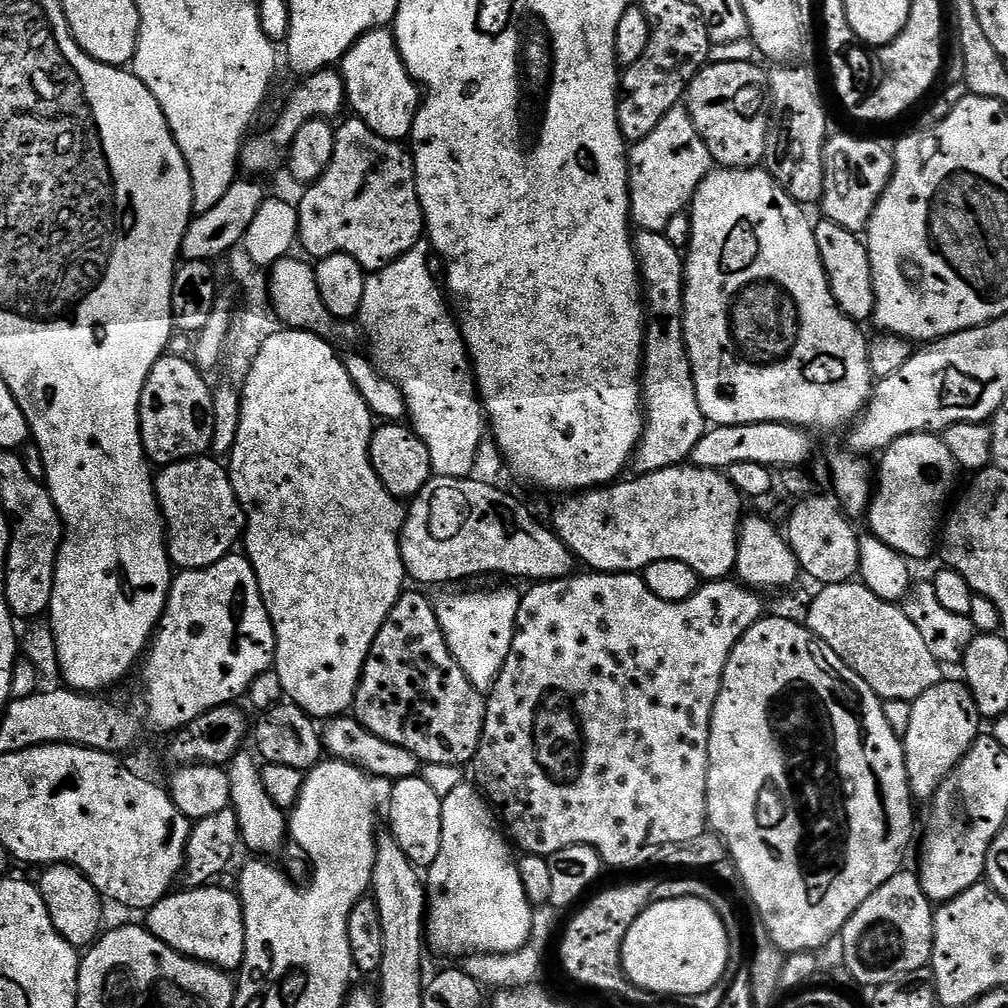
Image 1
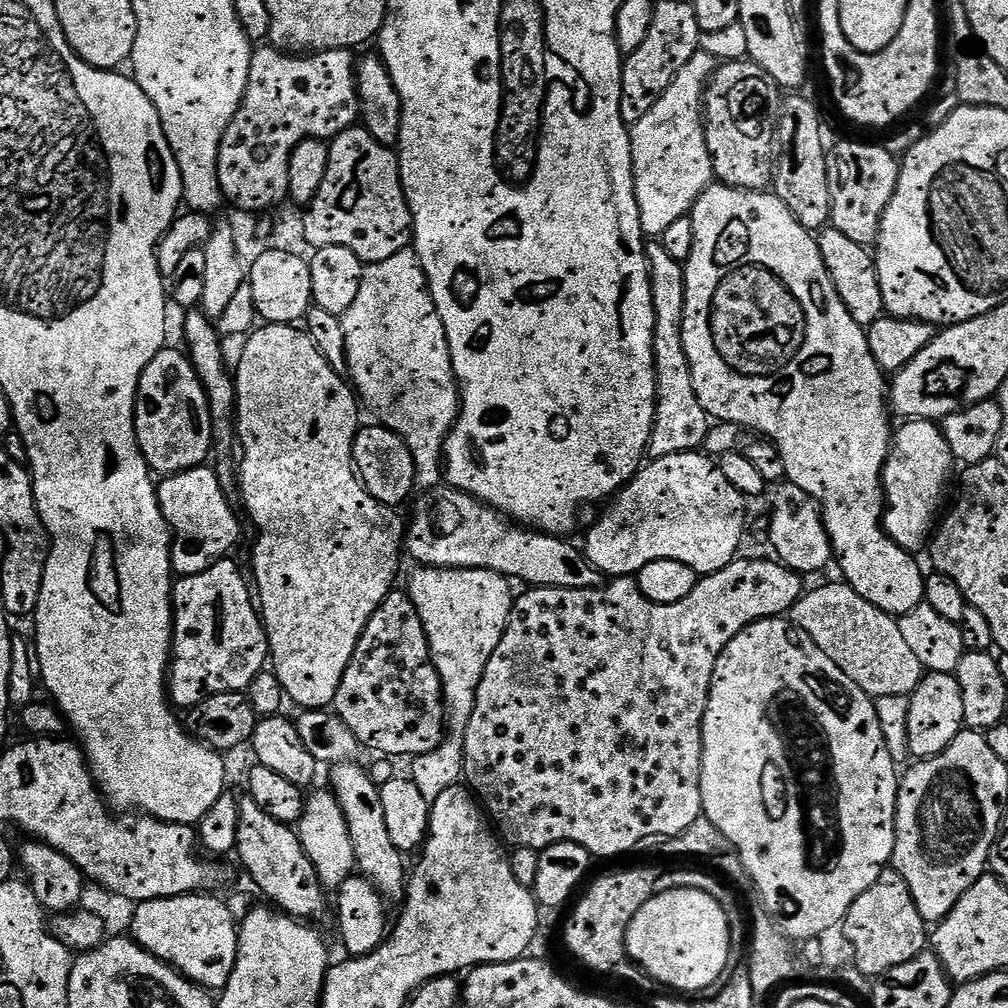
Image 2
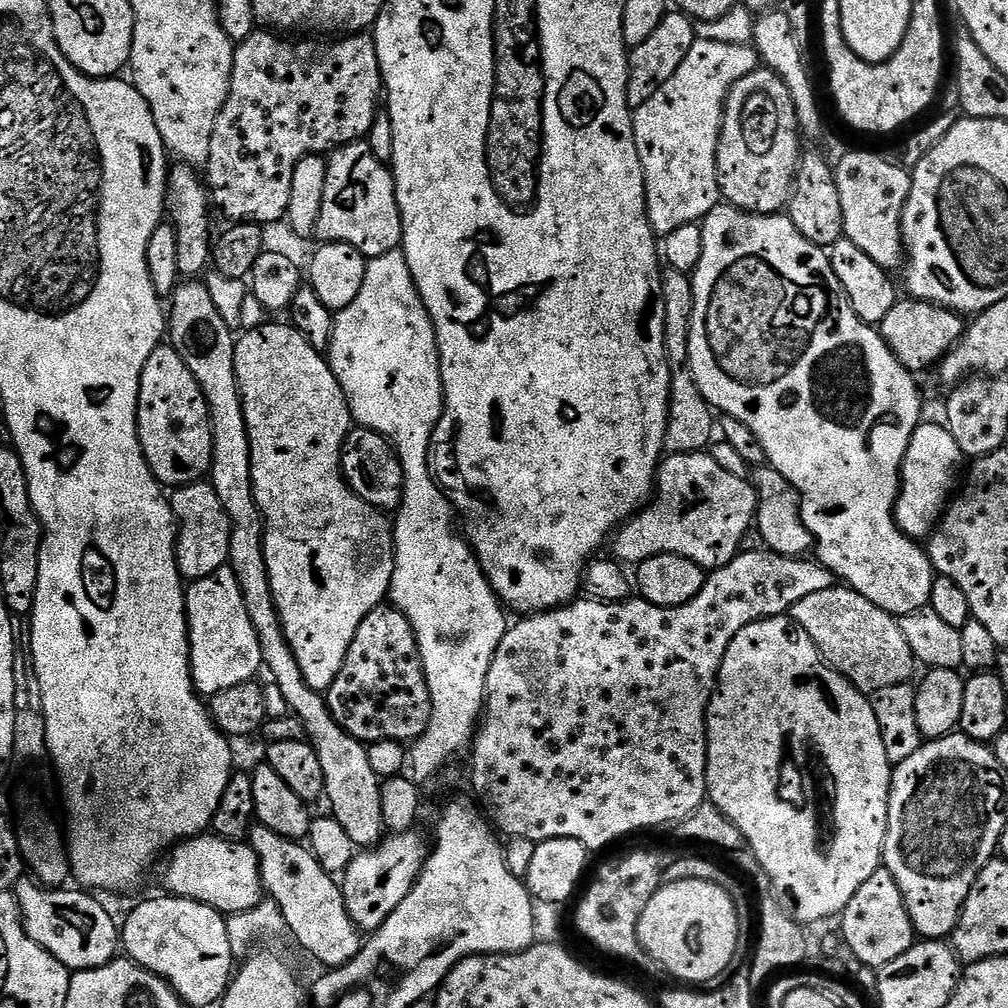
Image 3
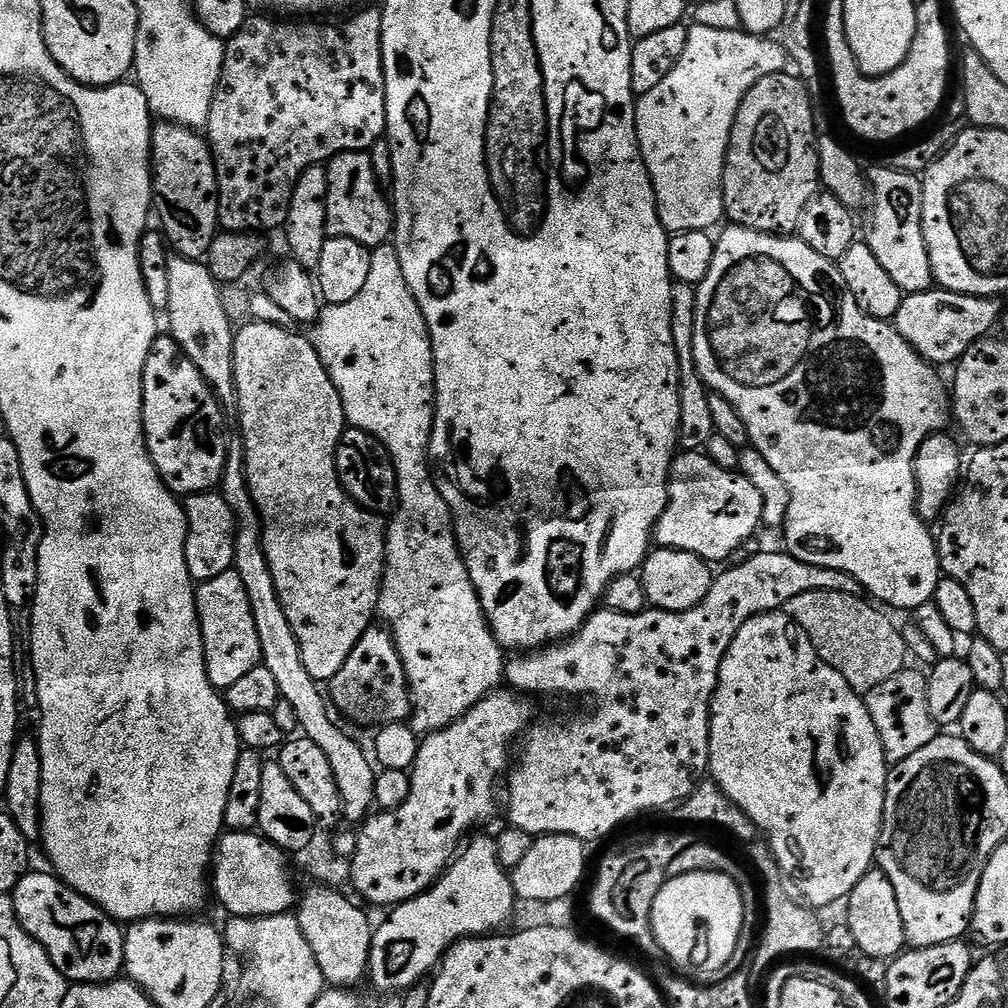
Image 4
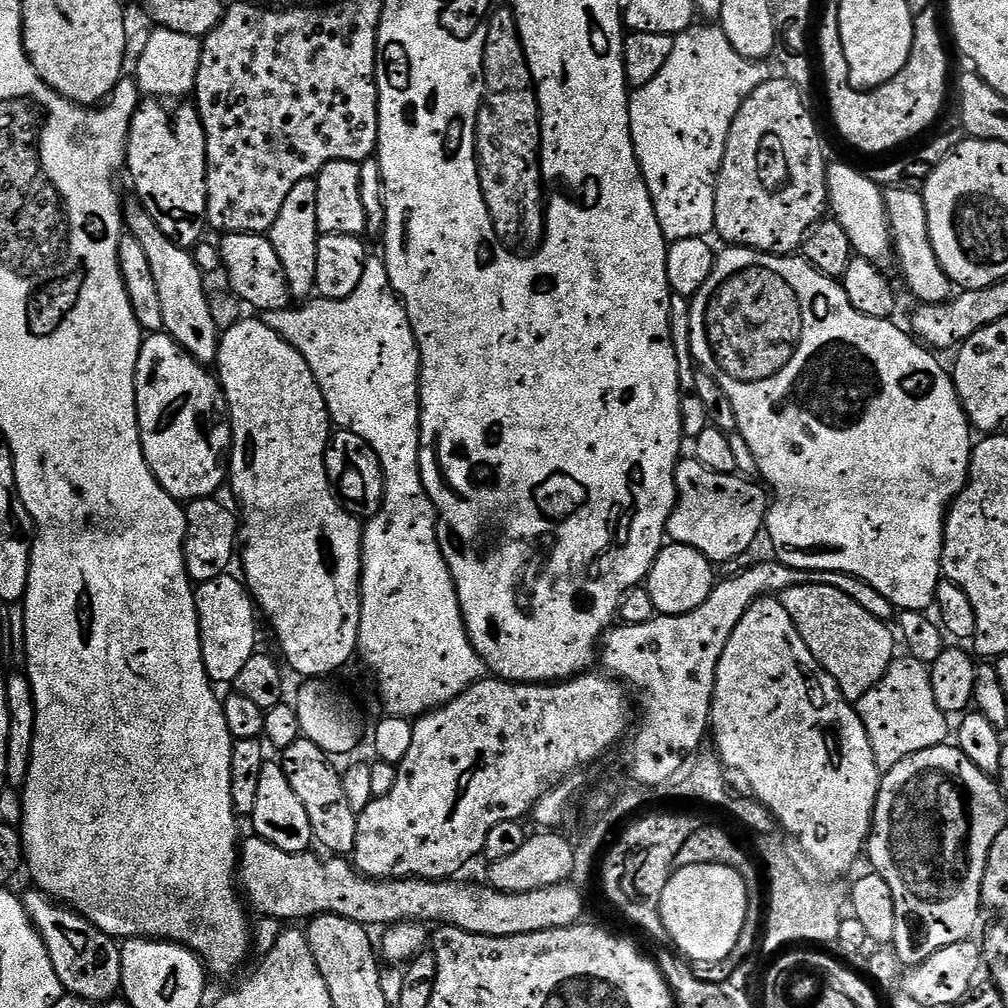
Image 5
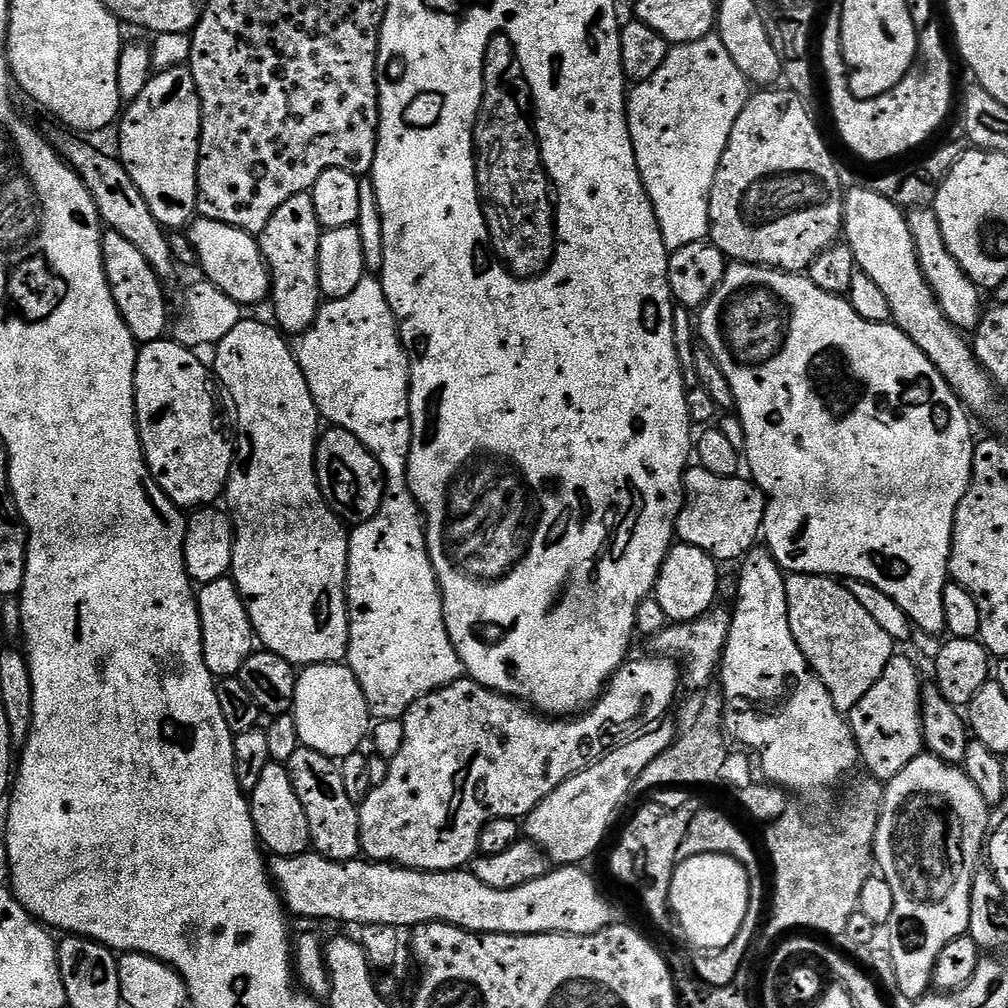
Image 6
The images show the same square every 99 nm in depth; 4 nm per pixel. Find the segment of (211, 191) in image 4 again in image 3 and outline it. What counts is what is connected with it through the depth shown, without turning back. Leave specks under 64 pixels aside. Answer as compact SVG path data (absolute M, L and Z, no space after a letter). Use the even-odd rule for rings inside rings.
M183 162L177 163L168 173L168 202L166 205L166 216L173 228L176 230L176 249L178 250L178 270L181 277L196 278L201 275L200 271L210 264L213 259L214 234L212 236L212 216L208 213L210 209L210 193L208 185L202 179L195 167Z

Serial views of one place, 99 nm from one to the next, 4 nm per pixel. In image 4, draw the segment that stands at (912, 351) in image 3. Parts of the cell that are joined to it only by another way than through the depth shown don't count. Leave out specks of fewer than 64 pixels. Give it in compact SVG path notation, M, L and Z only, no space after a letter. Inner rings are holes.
M941 288L905 295L894 318L894 327L901 337L925 361L933 366L957 363L970 346L985 339L996 324L1003 301L999 297L962 295Z

